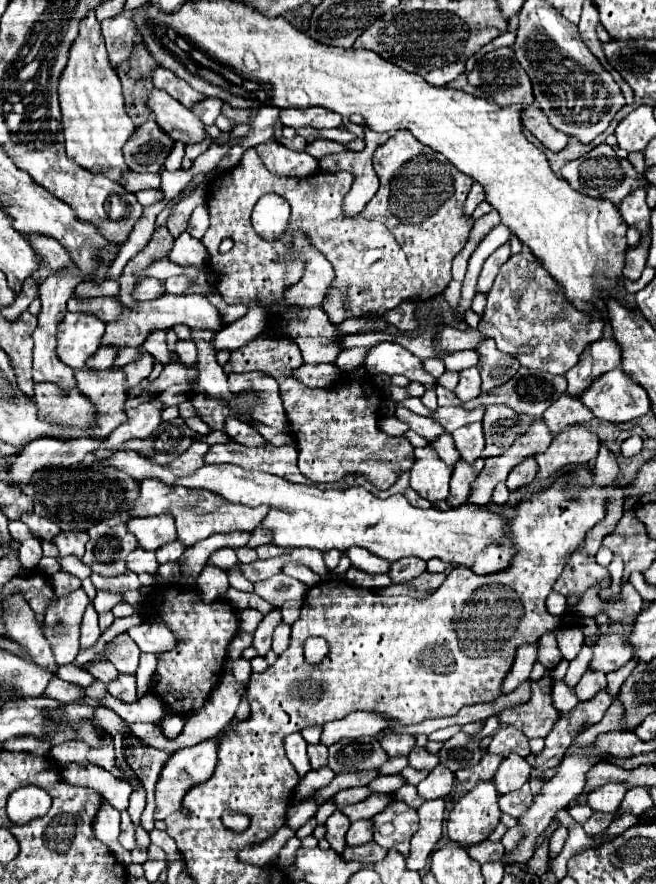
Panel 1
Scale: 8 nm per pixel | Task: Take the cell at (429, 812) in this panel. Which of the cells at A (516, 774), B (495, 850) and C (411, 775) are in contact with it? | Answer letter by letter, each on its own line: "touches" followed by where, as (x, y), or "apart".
A: apart
B: apart
C: apart

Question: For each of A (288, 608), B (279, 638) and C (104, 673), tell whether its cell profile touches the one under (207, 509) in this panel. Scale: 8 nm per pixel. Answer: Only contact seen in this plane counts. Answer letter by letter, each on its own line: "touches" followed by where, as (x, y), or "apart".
A: apart
B: apart
C: apart

